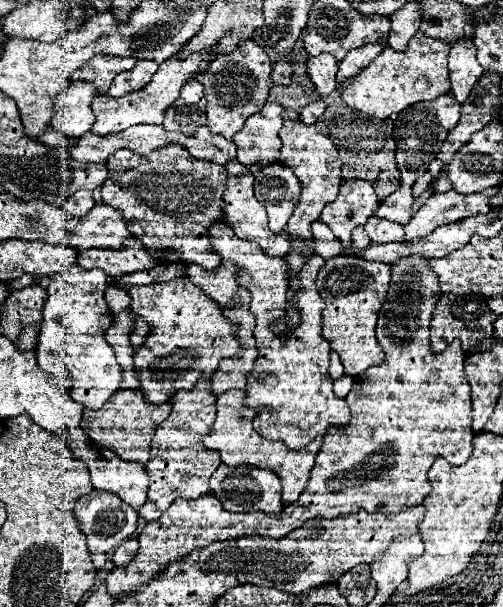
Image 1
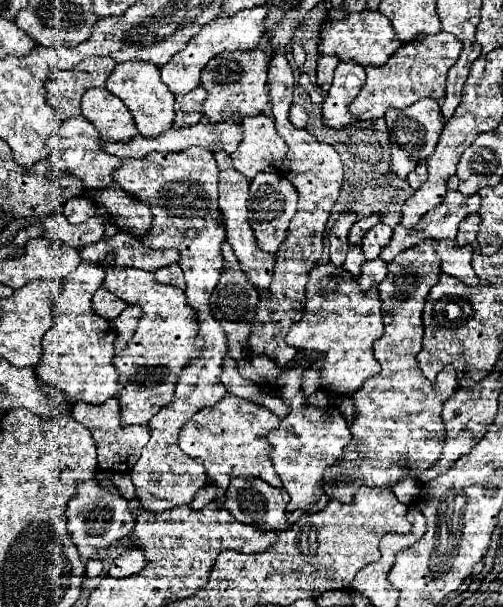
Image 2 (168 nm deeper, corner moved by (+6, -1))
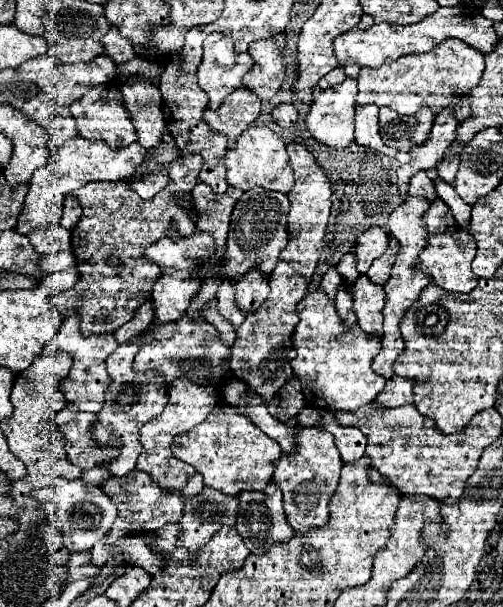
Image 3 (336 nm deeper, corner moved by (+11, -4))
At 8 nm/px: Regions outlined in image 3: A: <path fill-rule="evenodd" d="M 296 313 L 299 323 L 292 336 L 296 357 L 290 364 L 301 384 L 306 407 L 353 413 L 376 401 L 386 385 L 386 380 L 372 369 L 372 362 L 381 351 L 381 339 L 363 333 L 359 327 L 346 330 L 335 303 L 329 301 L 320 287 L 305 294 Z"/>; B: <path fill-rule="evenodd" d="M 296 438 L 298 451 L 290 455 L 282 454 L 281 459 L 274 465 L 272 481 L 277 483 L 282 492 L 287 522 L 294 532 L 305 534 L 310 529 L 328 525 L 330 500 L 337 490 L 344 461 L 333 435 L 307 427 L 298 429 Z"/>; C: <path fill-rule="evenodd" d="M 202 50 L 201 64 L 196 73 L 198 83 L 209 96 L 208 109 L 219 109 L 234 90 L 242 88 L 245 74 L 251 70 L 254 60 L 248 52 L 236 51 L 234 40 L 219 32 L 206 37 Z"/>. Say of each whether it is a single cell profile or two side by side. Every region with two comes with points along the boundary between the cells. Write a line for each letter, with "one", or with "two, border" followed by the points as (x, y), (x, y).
A: one
B: one
C: one

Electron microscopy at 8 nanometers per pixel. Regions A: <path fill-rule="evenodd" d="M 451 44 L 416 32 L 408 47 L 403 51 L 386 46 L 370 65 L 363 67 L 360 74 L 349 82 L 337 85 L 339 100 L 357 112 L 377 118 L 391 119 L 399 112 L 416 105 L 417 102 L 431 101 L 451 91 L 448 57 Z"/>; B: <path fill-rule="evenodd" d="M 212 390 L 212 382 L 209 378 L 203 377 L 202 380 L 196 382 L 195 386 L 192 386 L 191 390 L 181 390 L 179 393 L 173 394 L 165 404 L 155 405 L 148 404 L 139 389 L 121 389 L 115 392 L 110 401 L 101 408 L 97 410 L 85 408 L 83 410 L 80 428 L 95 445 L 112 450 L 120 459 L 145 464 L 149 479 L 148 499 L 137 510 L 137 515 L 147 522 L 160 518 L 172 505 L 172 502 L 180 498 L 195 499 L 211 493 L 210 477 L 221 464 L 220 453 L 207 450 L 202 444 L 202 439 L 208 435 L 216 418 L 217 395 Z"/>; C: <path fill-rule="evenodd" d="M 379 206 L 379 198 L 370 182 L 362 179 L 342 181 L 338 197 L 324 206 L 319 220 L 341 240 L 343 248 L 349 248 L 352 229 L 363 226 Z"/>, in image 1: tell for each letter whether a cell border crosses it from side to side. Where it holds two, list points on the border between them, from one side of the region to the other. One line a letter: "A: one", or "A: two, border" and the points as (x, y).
A: one
B: two, border (169, 400), (171, 405), (169, 414), (153, 432), (148, 458), (145, 463)
C: one

